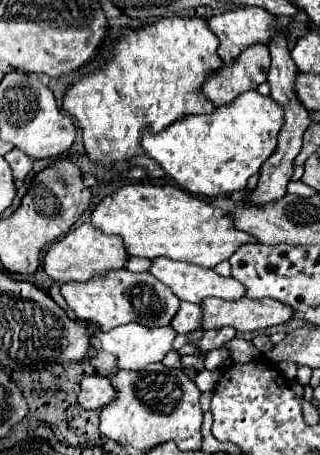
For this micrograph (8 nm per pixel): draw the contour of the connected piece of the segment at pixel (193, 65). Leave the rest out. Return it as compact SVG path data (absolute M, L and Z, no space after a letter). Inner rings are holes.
M167 16L153 24L137 26L137 28L121 28L119 40L113 42L113 50L103 66L81 76L73 82L63 96L63 110L77 118L83 130L83 142L87 156L91 160L105 160L107 164L115 160L127 160L135 154L141 154L141 130L151 126L153 132L163 130L171 122L187 114L205 114L215 106L213 102L201 94L201 82L205 80L205 70L213 66L221 66L221 58L217 54L217 36L205 26L203 18L187 18L187 16ZM105 136L109 140L109 150L101 150L97 140Z

